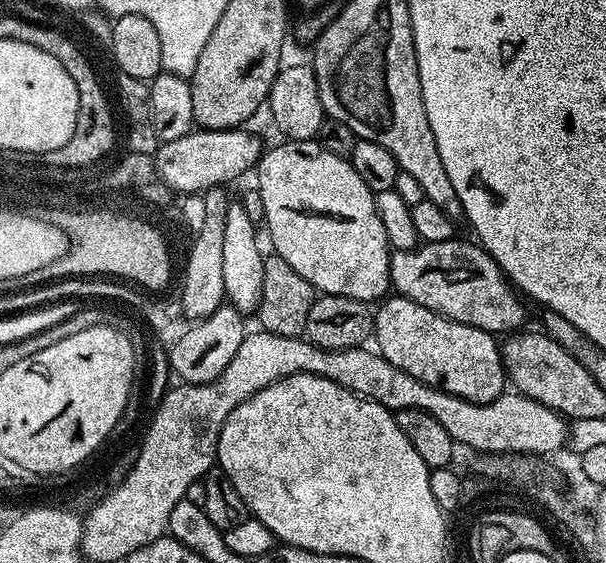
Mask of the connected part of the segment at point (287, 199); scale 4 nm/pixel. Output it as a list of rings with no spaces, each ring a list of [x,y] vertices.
[[[283,140],[280,143],[280,146],[273,147],[268,154],[266,151],[257,163],[257,175],[259,174],[257,189],[265,206],[265,228],[271,233],[271,242],[275,245],[272,246],[274,253],[281,255],[285,264],[289,264],[289,268],[293,268],[293,272],[297,272],[297,276],[305,276],[305,280],[309,280],[309,284],[315,287],[319,294],[340,294],[368,304],[382,299],[391,290],[391,255],[393,251],[387,244],[385,224],[381,224],[381,216],[375,207],[375,194],[367,187],[365,180],[361,180],[361,176],[357,176],[357,172],[352,168],[348,159],[333,156],[333,152],[325,152],[318,141],[292,142]]]

